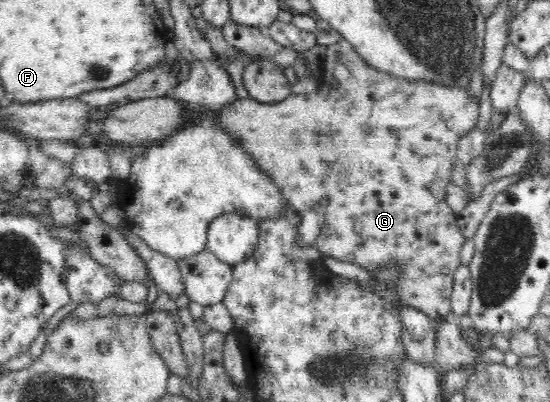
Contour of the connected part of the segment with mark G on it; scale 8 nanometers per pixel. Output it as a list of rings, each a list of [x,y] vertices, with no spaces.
[[[346,39],[327,46],[326,57],[321,61],[319,88],[306,95],[291,94],[287,99],[277,103],[261,103],[252,97],[237,98],[219,113],[215,114],[215,122],[224,129],[251,156],[257,167],[267,174],[271,181],[280,189],[283,198],[300,212],[309,211],[313,206],[324,203],[324,224],[314,248],[324,258],[330,257],[342,262],[349,262],[364,268],[374,274],[380,267],[395,266],[399,272],[399,282],[395,287],[399,296],[399,304],[424,312],[432,321],[439,320],[451,313],[450,298],[453,292],[453,281],[456,270],[461,266],[460,252],[465,244],[465,238],[456,225],[457,214],[448,206],[445,199],[446,187],[452,183],[452,163],[457,156],[459,140],[478,122],[478,99],[474,99],[468,89],[434,84],[424,80],[406,80],[394,77],[372,67],[362,59]]]

